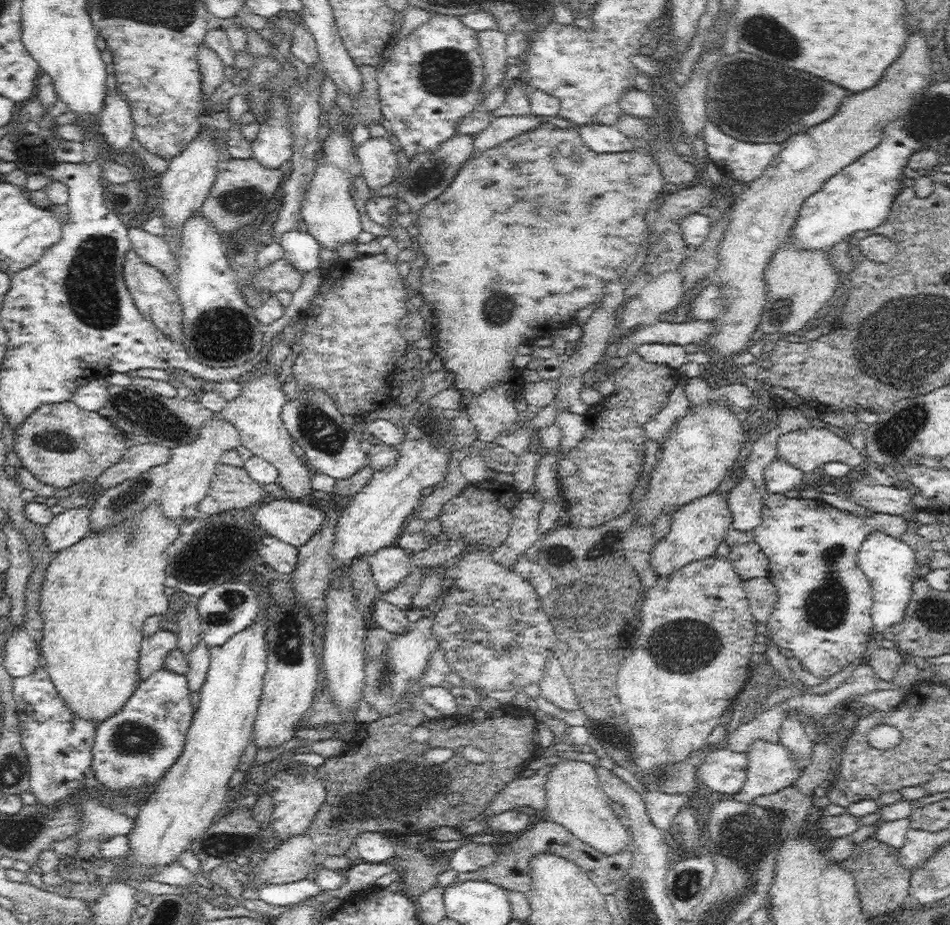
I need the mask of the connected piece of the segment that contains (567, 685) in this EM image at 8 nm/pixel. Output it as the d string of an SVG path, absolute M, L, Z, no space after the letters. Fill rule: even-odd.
M556 656L550 657L547 661L546 674L542 682L539 682L541 688L539 696L564 710L578 709L579 702L569 679L564 675L561 663Z

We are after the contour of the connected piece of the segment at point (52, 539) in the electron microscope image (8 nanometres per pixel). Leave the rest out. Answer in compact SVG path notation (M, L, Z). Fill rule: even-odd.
M92 506L65 509L45 526L45 538L52 554L83 540L91 532L89 519Z

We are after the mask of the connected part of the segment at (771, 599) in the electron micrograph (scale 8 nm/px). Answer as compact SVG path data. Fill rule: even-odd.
M769 577L752 578L743 581L746 590L752 617L758 622L759 627L765 627L778 602L777 589Z

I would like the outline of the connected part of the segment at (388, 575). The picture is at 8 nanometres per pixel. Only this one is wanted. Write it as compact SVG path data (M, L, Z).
M393 545L366 557L380 594L397 588L410 575L413 570L411 555L411 552Z

